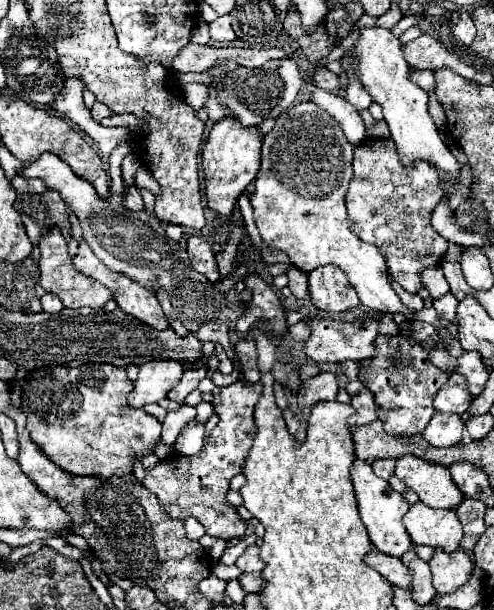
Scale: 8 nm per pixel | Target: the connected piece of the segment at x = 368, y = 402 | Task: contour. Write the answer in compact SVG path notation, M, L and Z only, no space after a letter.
M358 379L356 381L350 381L346 385L346 391L348 395L352 397L352 407L354 407L354 415L348 419L348 425L354 427L354 425L368 425L372 421L378 419L376 415L376 403L374 403L374 395L368 391L368 387L364 383L360 383Z

